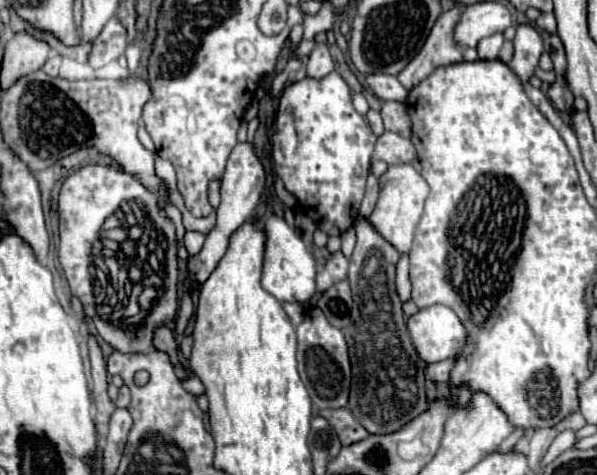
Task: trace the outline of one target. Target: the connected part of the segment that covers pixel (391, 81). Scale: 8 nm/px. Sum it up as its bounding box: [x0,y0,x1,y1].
[366,74,408,102]

